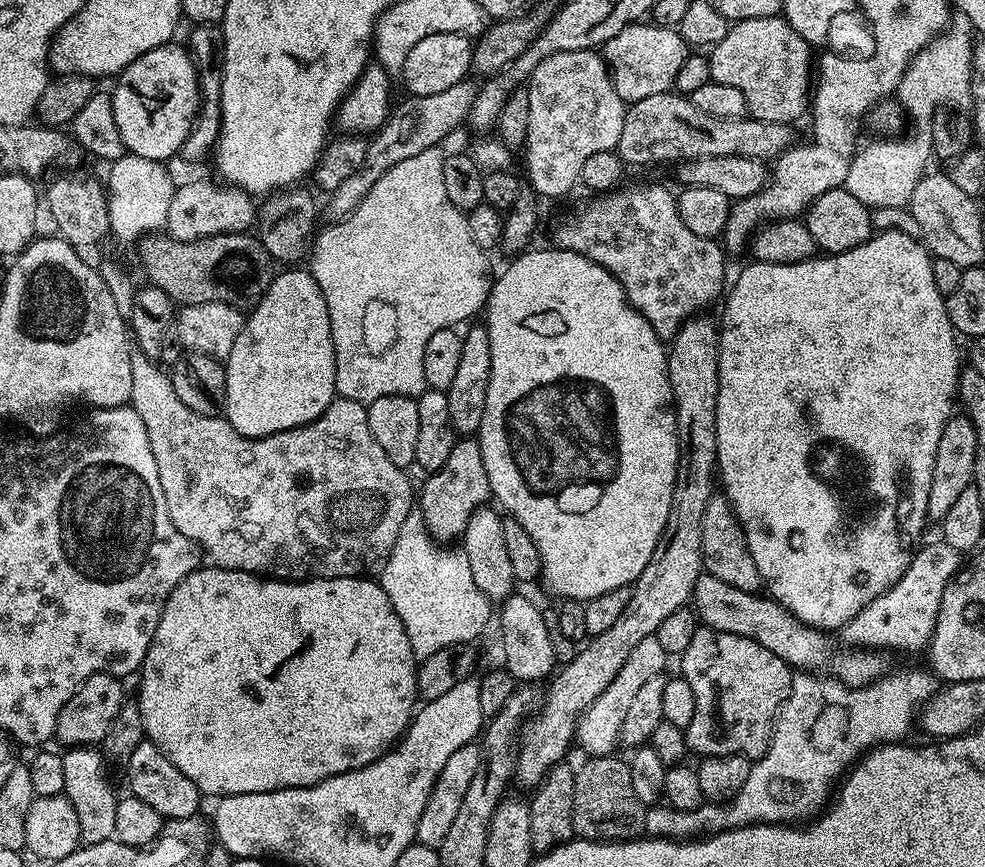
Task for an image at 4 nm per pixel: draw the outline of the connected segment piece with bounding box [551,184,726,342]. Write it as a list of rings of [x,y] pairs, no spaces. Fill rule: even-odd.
[[[648,184],[645,188],[628,187],[629,186],[624,186],[619,190],[613,190],[607,194],[600,194],[592,198],[592,201],[590,201],[577,216],[568,216],[557,226],[556,233],[553,234],[551,243],[557,248],[565,248],[571,252],[577,252],[586,258],[590,258],[594,262],[598,262],[598,266],[605,268],[605,270],[619,282],[622,286],[622,290],[626,294],[626,298],[634,306],[634,310],[638,310],[652,323],[654,330],[660,335],[661,340],[668,342],[671,341],[672,337],[676,335],[676,331],[679,330],[687,320],[708,310],[708,307],[710,307],[716,299],[718,299],[717,301],[721,299],[722,293],[726,288],[726,280],[724,284],[724,256],[726,257],[726,252],[719,239],[703,240],[702,238],[698,238],[698,234],[693,234],[693,232],[685,226],[682,222],[682,214],[678,214],[676,196],[670,189],[663,188],[660,184]]]

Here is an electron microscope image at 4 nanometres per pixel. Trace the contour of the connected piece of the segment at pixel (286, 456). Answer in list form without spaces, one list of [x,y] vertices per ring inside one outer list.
[[[138,350],[133,351],[130,362],[130,407],[136,411],[138,418],[142,418],[142,426],[146,426],[146,438],[150,438],[150,450],[154,450],[154,463],[158,466],[158,482],[162,482],[162,494],[166,494],[166,510],[170,510],[170,522],[190,542],[194,542],[200,549],[203,563],[210,568],[225,568],[251,572],[265,578],[277,580],[329,580],[339,576],[371,577],[379,573],[384,563],[390,558],[390,550],[394,550],[394,542],[398,538],[398,530],[402,530],[402,522],[406,522],[409,512],[414,508],[414,488],[407,480],[405,469],[394,466],[390,458],[386,458],[386,450],[378,446],[374,434],[370,434],[368,410],[365,405],[337,398],[318,419],[297,428],[291,428],[278,434],[270,434],[262,438],[250,438],[238,434],[234,426],[225,420],[223,415],[207,416],[198,414],[174,394],[172,377],[159,363],[149,360],[148,356]]]

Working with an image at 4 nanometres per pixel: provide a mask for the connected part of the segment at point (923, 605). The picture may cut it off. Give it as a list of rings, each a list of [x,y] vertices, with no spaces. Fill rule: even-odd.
[[[937,542],[928,544],[920,553],[908,561],[908,568],[900,581],[886,590],[870,606],[858,612],[849,624],[844,625],[842,636],[849,645],[873,650],[897,648],[900,652],[916,652],[927,649],[928,639],[934,634],[938,622],[938,610],[942,596],[952,577],[962,567],[961,553],[955,552],[949,544]]]

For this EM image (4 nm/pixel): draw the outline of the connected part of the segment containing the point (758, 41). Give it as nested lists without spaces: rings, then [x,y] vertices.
[[[778,15],[735,21],[729,27],[726,38],[722,38],[722,42],[718,42],[711,49],[708,61],[713,80],[722,82],[722,86],[734,86],[742,90],[742,98],[746,98],[748,116],[751,119],[795,125],[796,119],[803,112],[805,115],[806,105],[810,100],[810,81],[814,76],[812,52],[813,49],[802,38],[802,34],[798,34],[798,30],[794,30],[783,15]]]

